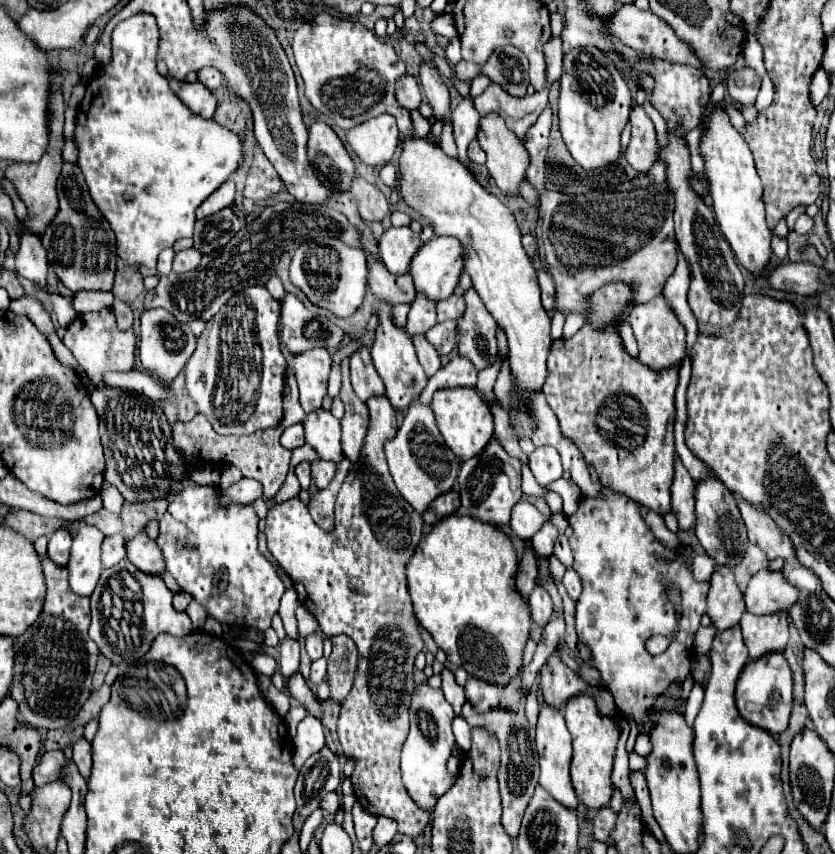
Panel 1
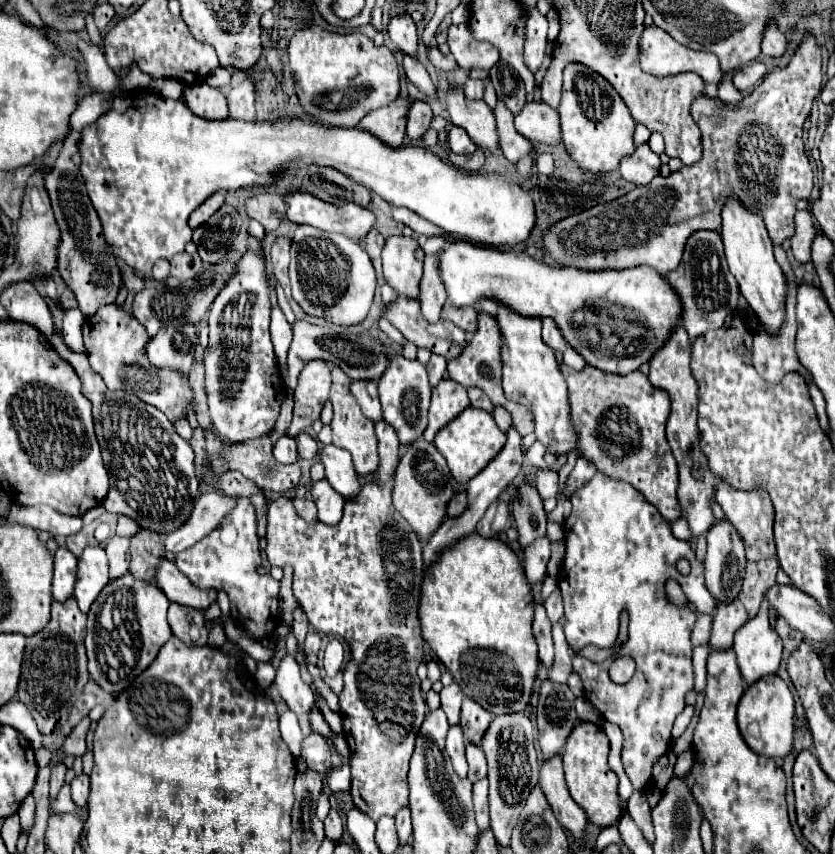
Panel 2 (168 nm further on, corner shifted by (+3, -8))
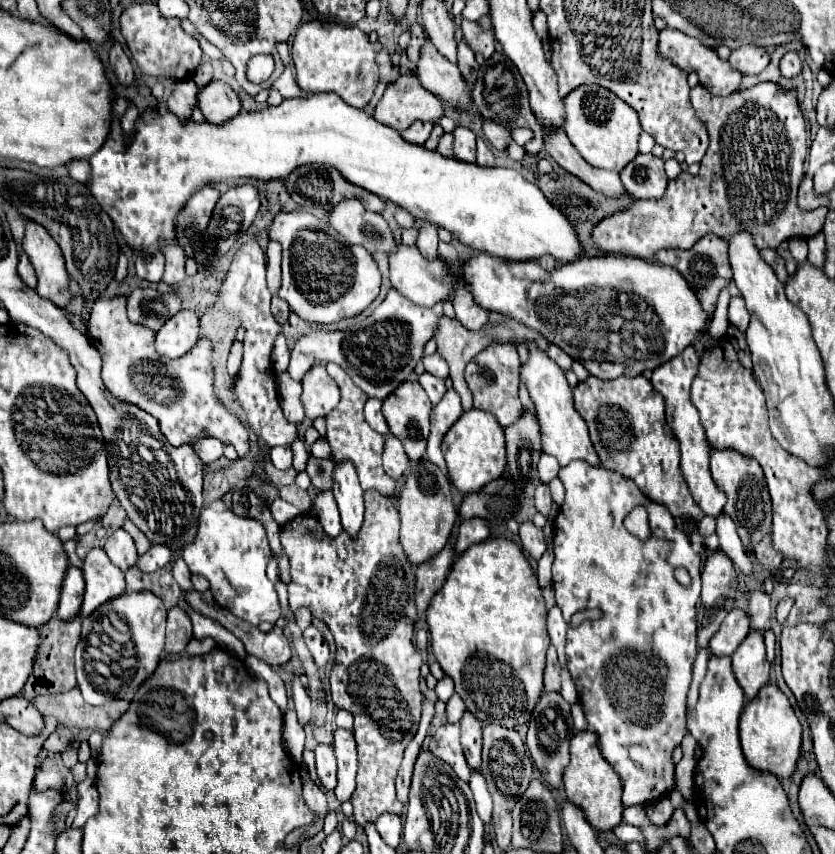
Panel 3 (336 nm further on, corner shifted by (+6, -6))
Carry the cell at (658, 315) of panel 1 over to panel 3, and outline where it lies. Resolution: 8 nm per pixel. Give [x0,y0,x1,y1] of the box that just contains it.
[650,345,726,517]

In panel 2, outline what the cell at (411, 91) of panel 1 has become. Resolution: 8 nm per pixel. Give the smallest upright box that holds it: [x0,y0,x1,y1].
[407,101,433,141]

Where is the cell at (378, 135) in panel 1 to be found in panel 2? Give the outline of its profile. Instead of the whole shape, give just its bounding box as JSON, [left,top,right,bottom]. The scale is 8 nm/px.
[359,91,415,147]

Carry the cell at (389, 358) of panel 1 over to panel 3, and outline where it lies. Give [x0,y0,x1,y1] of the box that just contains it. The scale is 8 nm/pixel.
[382,381,432,461]

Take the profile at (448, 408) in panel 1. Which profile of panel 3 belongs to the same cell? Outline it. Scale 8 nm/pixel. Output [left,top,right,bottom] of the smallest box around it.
[442,409,506,493]

